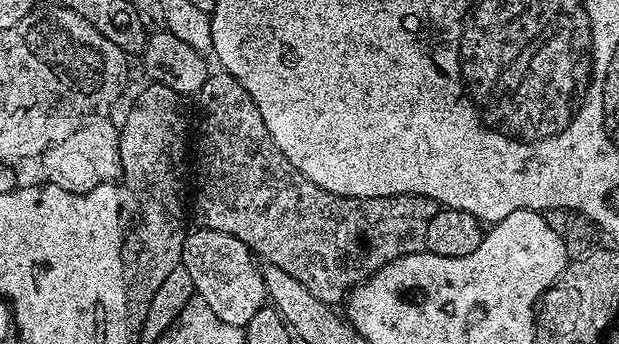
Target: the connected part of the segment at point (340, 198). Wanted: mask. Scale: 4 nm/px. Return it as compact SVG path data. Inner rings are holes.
M210 72L209 78L201 88L199 100L201 100L201 134L197 137L197 154L194 157L192 154L191 157L191 185L193 181L194 187L197 188L197 194L194 195L193 201L191 197L191 213L192 216L194 213L201 220L198 222L203 223L204 228L236 236L264 264L274 265L282 271L287 271L287 275L299 279L299 283L303 283L303 287L307 287L307 291L311 291L311 295L315 295L315 299L319 299L324 305L334 307L340 306L348 298L354 285L360 285L362 281L366 281L371 274L379 271L387 263L412 253L422 252L425 249L427 226L431 223L431 219L435 219L439 208L435 199L427 199L423 195L414 193L404 193L394 197L348 197L347 195L335 195L331 191L323 191L323 187L311 183L311 179L307 179L307 175L303 175L303 171L296 169L291 163L291 159L287 159L287 155L283 155L283 151L279 151L279 147L275 147L275 139L271 139L271 135L267 131L267 123L263 123L263 115L259 115L259 107L255 107L251 95L247 95L245 88L229 73Z

